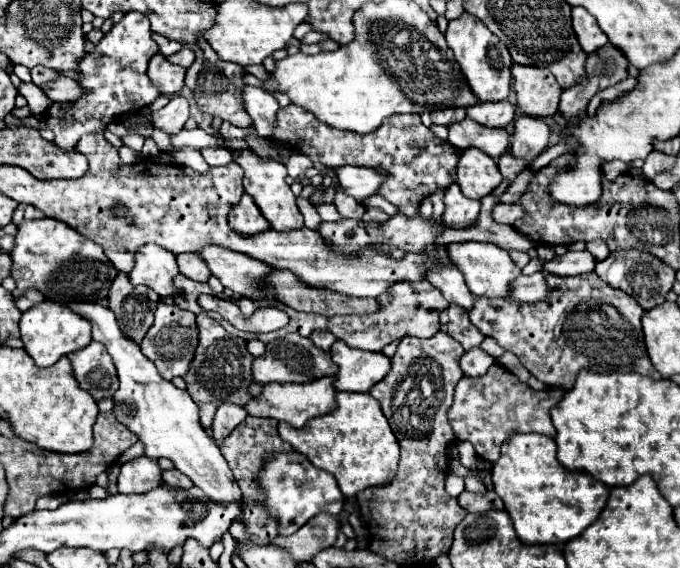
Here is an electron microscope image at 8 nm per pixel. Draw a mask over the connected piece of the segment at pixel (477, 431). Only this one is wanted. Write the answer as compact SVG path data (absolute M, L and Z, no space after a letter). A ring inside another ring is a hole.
M502 365L490 367L482 377L462 377L456 385L454 403L448 409L448 421L458 441L474 445L478 457L494 463L500 457L500 445L512 433L542 433L548 437L556 435L550 419L554 405L542 405L542 391L530 389L514 373Z

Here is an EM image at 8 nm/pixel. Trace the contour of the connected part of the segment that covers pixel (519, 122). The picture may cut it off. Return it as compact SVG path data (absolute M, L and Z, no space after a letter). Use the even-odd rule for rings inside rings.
M520 115L514 121L514 135L510 151L516 157L524 157L526 161L532 161L548 147L550 129L542 119Z

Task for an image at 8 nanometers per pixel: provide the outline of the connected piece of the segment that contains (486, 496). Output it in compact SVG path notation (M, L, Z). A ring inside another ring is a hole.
M464 491L458 497L458 501L470 513L482 513L482 511L490 511L490 509L504 509L502 499L494 491L486 491L486 493L470 493L470 491Z

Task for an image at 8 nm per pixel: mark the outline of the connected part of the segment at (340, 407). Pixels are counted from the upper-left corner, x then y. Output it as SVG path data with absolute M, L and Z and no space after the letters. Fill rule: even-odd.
M338 393L334 411L310 419L300 429L280 423L278 433L282 441L288 441L296 451L306 455L314 467L332 473L346 497L354 497L366 487L390 483L398 469L398 441L380 403L370 393Z

